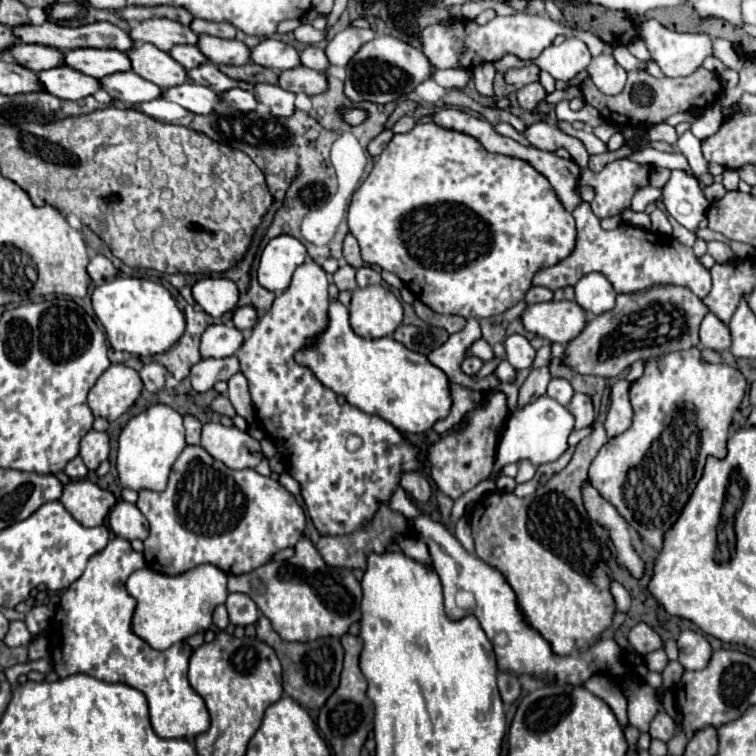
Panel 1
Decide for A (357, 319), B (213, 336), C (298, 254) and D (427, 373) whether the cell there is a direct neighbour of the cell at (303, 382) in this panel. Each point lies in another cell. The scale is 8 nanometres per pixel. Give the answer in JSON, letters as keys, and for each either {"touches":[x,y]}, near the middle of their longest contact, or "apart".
{"A":"apart","B":{"touches":[240,346]},"C":{"touches":[292,275]},"D":{"touches":[309,368]}}

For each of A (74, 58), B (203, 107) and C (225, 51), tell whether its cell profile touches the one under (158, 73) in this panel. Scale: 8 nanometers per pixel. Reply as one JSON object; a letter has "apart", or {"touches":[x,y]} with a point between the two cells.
{"A":{"touches":[129,60]},"B":{"touches":[177,84]},"C":"apart"}

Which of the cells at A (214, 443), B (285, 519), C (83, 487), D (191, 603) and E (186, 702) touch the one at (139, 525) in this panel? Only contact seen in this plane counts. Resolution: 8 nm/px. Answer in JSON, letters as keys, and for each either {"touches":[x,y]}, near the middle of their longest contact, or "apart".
{"A":"apart","B":{"touches":[146,520]},"C":{"touches":[109,511]},"D":"apart","E":{"touches":[121,537]}}

